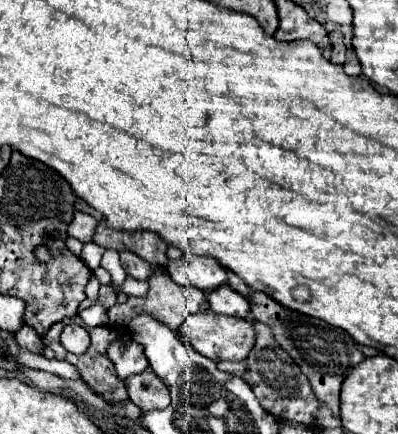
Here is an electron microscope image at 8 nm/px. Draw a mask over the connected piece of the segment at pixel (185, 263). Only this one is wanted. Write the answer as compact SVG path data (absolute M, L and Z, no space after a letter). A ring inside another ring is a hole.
M184 254L180 260L170 260L166 266L170 278L182 286L196 286L204 292L212 292L226 284L226 270L218 260L208 256Z

